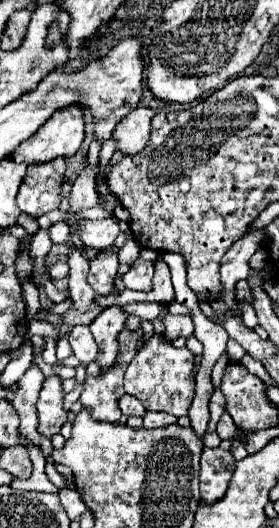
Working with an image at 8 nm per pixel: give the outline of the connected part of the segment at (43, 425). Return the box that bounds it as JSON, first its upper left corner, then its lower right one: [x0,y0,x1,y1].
[38,376,66,436]

